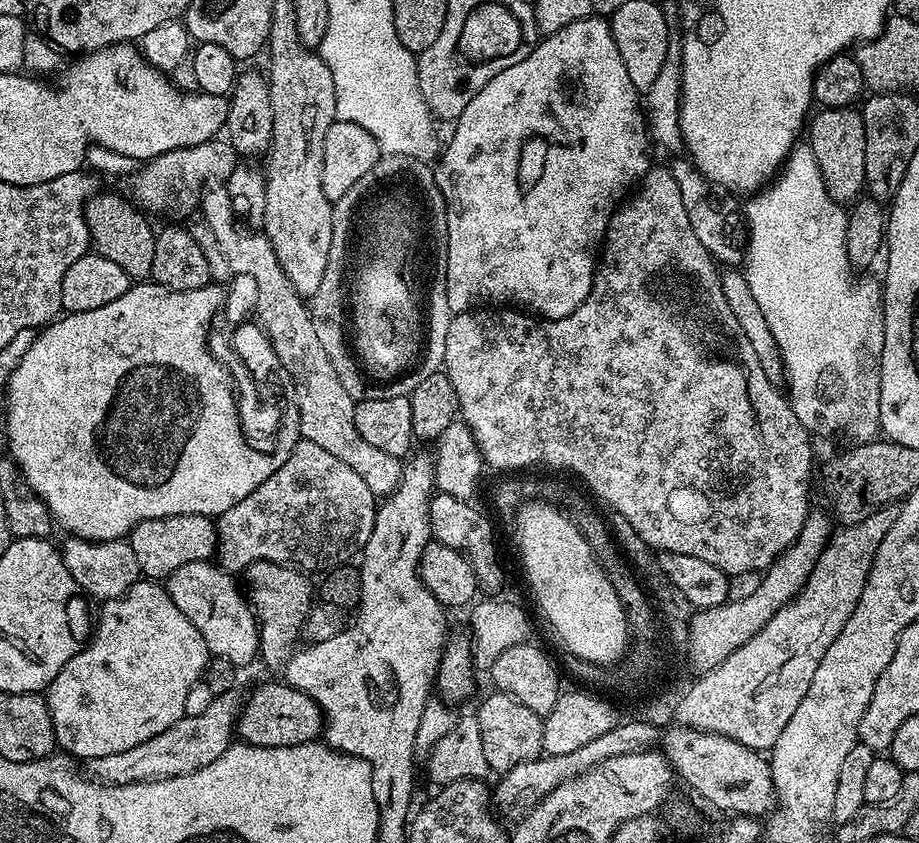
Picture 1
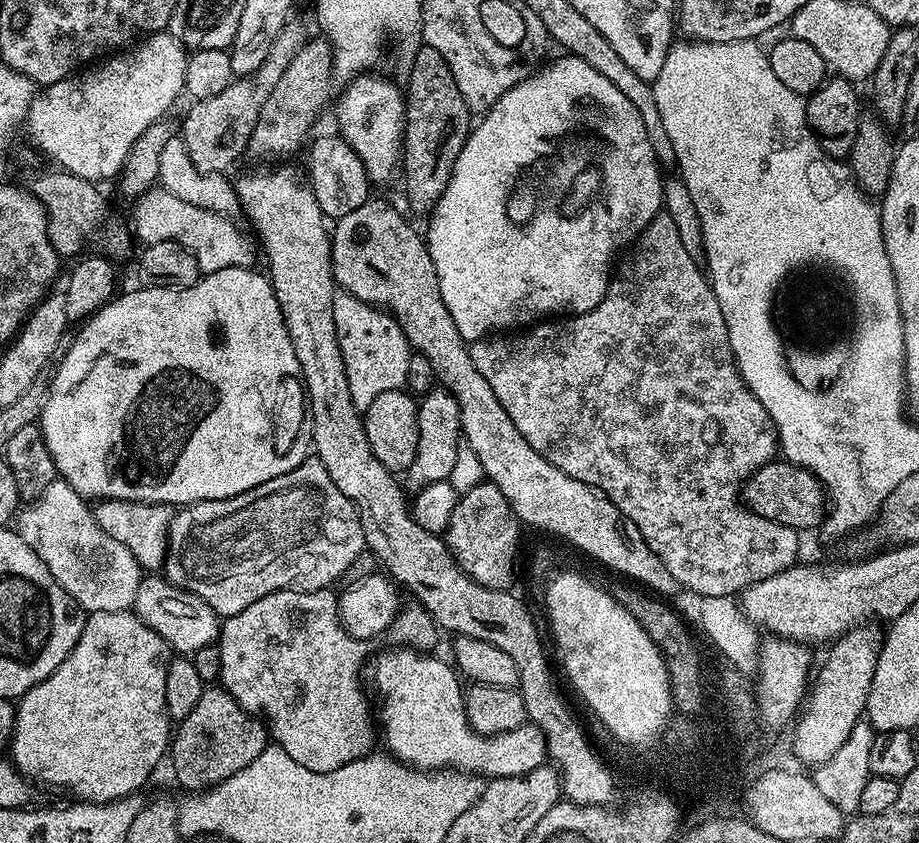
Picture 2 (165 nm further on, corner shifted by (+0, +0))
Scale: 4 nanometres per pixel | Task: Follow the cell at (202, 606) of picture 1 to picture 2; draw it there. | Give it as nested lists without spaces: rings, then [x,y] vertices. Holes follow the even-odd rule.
[[[148,574],[141,579],[138,594],[132,603],[137,616],[150,630],[163,638],[176,654],[191,654],[202,650],[202,646],[216,644],[220,638],[221,617],[198,594],[174,586],[160,574]]]

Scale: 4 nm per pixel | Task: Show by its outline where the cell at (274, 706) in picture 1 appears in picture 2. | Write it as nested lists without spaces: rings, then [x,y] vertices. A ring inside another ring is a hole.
[[[219,686],[205,687],[202,698],[194,705],[194,710],[179,721],[180,733],[170,740],[170,760],[175,779],[182,779],[185,788],[199,787],[213,780],[220,780],[235,772],[241,765],[247,764],[264,744],[267,732],[265,721],[246,711],[225,688]]]

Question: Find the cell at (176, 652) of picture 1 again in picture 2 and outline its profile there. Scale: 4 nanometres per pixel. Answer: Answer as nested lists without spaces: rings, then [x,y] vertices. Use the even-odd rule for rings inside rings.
[[[135,611],[127,612],[89,612],[84,620],[84,629],[80,631],[78,642],[74,650],[70,650],[68,657],[61,662],[58,670],[54,670],[42,682],[35,684],[29,692],[19,697],[15,705],[16,721],[10,741],[10,759],[16,765],[16,770],[27,776],[29,781],[41,780],[44,784],[53,784],[56,788],[69,788],[75,799],[89,804],[108,804],[111,800],[123,800],[125,796],[139,793],[140,787],[152,776],[152,771],[160,764],[160,759],[165,759],[170,748],[170,717],[166,710],[166,682],[168,669],[174,659],[174,653],[146,622],[142,622]]]

